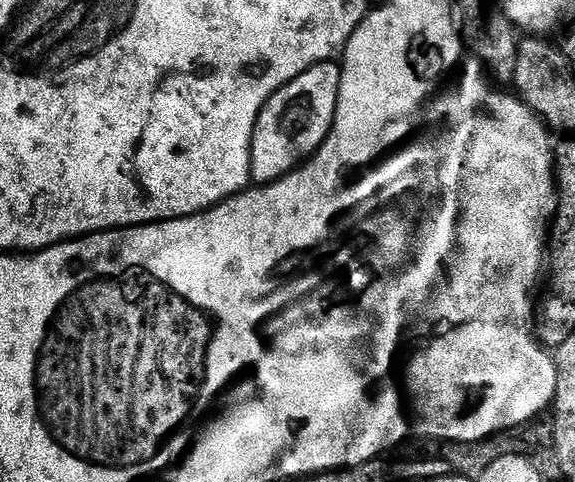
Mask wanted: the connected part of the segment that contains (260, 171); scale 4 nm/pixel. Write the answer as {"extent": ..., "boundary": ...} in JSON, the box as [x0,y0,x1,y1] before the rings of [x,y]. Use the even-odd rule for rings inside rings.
{"extent":[251,62,339,185],"boundary":[[[335,62],[314,64],[297,78],[282,84],[265,102],[251,139],[251,179],[256,185],[270,184],[298,168],[315,155],[335,120],[339,97],[339,69]]]}

